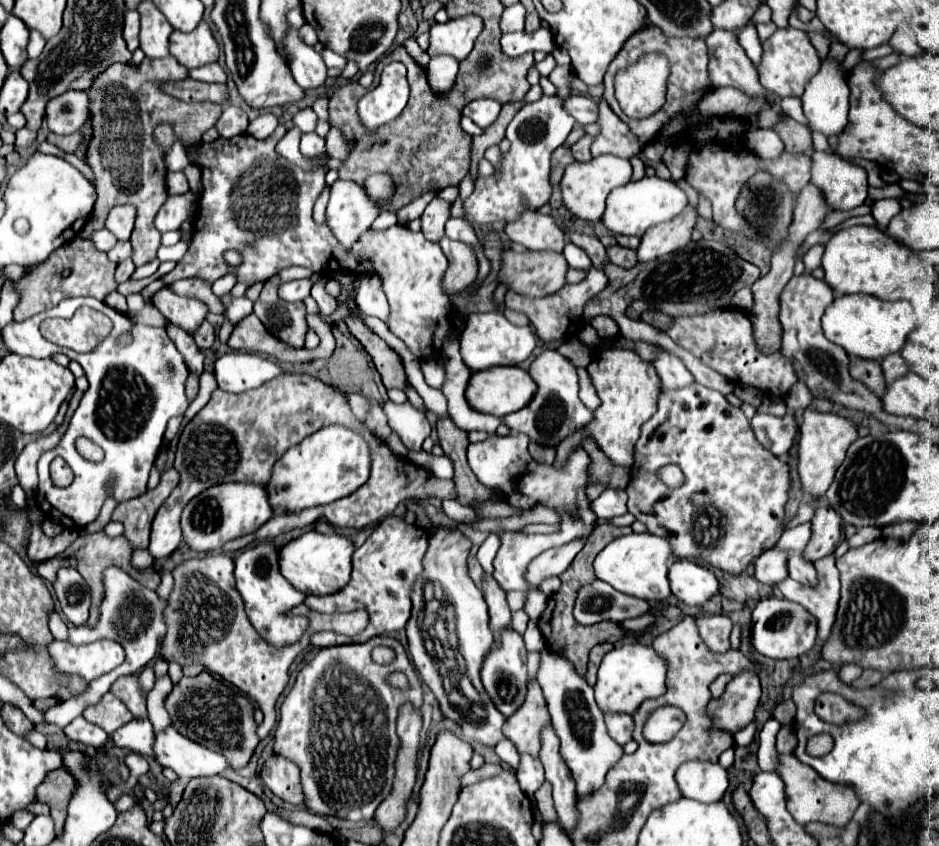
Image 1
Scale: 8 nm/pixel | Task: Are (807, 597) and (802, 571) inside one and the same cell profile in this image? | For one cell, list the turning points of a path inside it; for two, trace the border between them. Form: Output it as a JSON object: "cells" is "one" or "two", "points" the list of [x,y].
{"cells":"two","points":[[789,577],[805,586],[817,587],[819,579],[815,564]]}

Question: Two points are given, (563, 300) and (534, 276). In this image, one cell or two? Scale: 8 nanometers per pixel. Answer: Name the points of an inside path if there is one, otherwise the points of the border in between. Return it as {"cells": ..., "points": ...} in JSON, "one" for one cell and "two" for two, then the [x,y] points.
{"cells":"two","points":[[509,291],[527,298],[539,299],[556,294],[556,291],[559,291],[568,284]]}

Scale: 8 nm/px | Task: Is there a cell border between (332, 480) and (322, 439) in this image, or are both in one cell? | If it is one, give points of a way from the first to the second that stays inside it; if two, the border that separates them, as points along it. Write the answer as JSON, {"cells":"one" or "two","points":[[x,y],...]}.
{"cells":"one","points":[[334,455]]}

